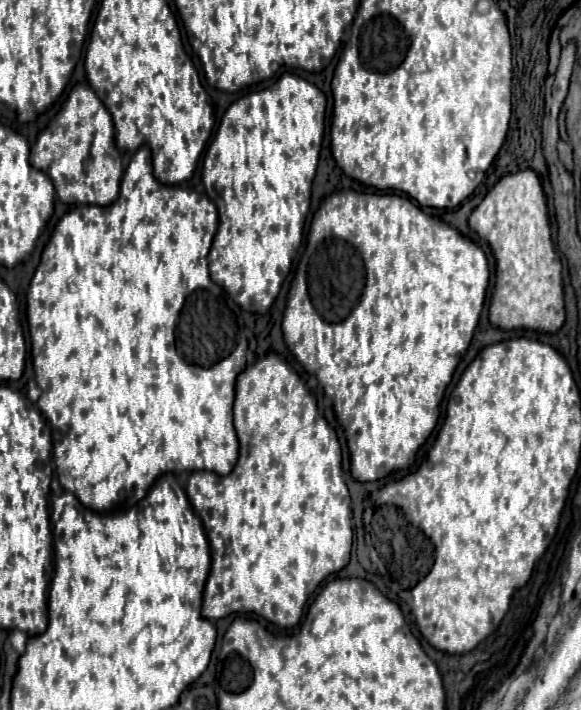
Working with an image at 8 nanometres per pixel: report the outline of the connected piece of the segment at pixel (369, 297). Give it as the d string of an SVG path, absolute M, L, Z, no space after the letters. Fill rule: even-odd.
M340 190L330 194L322 206L316 210L306 248L298 260L290 290L288 290L288 300L286 300L286 310L284 310L284 320L282 320L282 332L288 348L292 354L298 358L298 362L308 370L314 372L318 382L322 384L324 392L332 398L334 410L338 416L338 422L344 426L348 448L350 448L350 458L352 458L352 476L360 482L372 482L378 478L388 476L392 470L408 468L418 452L418 448L426 442L426 438L432 434L436 422L438 422L438 406L442 402L444 390L452 378L454 368L458 366L462 354L466 352L476 324L478 316L486 298L488 288L488 260L486 254L478 244L474 244L470 238L462 236L456 228L448 226L446 222L424 214L412 200L398 196L398 194L366 194L366 192L354 192L354 190Z

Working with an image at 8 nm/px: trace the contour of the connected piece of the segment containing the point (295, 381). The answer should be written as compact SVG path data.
M276 352L246 366L236 378L234 428L240 440L240 456L234 470L218 482L214 472L192 472L188 498L200 516L210 544L210 574L202 596L202 616L210 620L232 612L254 612L282 628L296 626L306 600L334 572L350 560L352 524L350 494L342 478L340 442L318 414L316 398L310 394L296 370Z

